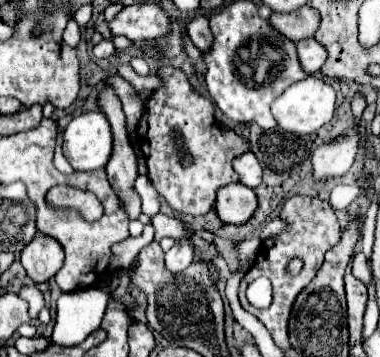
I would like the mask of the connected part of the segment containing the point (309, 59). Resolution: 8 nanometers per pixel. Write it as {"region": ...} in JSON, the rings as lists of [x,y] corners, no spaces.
{"region":[[[306,38],[306,40],[296,42],[296,52],[298,52],[298,60],[300,60],[302,70],[308,74],[318,72],[322,68],[322,64],[326,62],[326,50],[314,38]]]}

